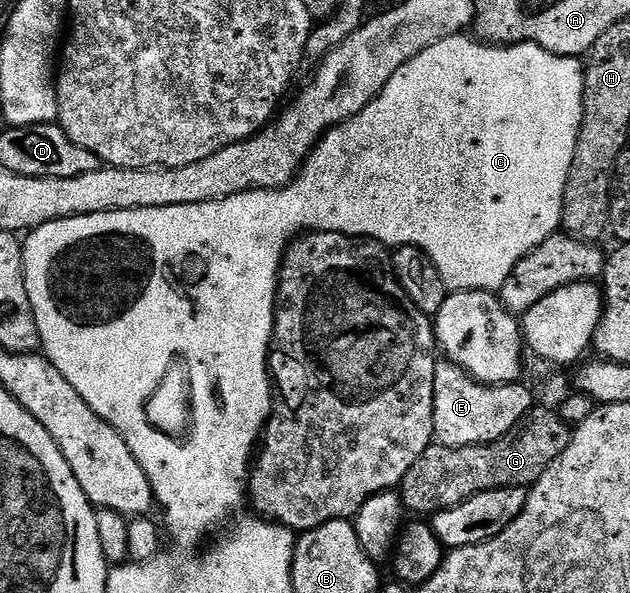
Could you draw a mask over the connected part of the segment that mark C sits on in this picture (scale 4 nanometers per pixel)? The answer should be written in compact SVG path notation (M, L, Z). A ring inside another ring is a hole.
M461 33L445 40L437 40L433 48L425 48L425 52L417 52L417 56L409 60L409 64L401 64L401 68L397 68L397 72L389 76L389 84L381 88L379 95L364 110L357 112L357 116L353 116L348 122L334 126L320 138L303 162L299 176L281 190L250 190L221 200L181 204L169 208L137 208L82 214L47 222L26 235L22 243L25 288L28 289L29 303L32 304L33 314L36 316L42 353L55 365L57 372L61 372L61 376L65 376L65 380L69 380L69 384L77 388L77 396L81 396L81 400L85 400L85 404L89 404L89 408L93 408L93 412L97 412L97 416L108 422L123 437L125 444L129 444L129 452L137 456L137 464L141 464L149 480L156 503L160 507L163 505L162 521L165 523L165 534L177 549L197 549L199 541L210 530L217 529L242 502L244 505L253 459L273 409L273 379L269 369L269 355L275 327L279 270L283 266L287 247L296 238L308 232L324 230L349 234L352 238L371 238L388 248L415 246L432 258L448 291L495 292L505 284L509 272L513 272L515 265L530 250L537 249L546 238L551 238L560 229L563 221L565 184L569 168L573 164L577 136L583 119L584 63L579 58L563 58L560 54L551 54L535 42L496 46L467 37L466 33ZM174 358L184 358L187 361L188 376L195 382L203 382L203 386L195 386L190 390L187 387L187 374L179 366L173 367L167 374ZM190 418L191 435L184 442L178 442L167 435L181 433Z

